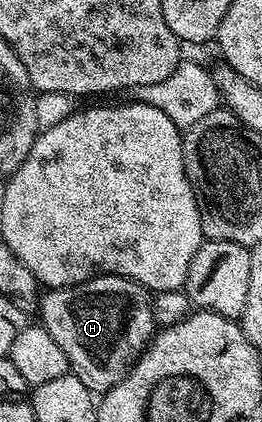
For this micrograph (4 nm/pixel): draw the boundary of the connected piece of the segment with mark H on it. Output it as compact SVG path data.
M92 277L78 285L49 289L40 298L40 311L40 324L49 332L51 339L55 339L59 347L63 347L63 355L67 355L71 372L83 379L83 383L94 395L105 394L132 371L133 364L148 350L150 341L159 329L157 320L153 318L153 297L150 290L127 277Z

